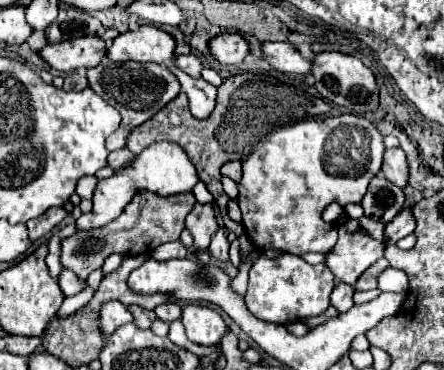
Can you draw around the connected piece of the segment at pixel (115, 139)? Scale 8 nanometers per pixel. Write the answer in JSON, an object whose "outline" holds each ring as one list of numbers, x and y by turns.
{"outline":[[142,62,98,64,96,68,88,70,88,82,90,82,90,88,100,98,104,98,110,106,114,106,122,116,120,128,106,138,106,148,110,152,126,148,128,134,136,126,148,122,148,118,152,118,156,112,160,112,180,92,180,82,176,80,176,76,166,66,160,66,156,62,148,62,148,64,142,64]]}

